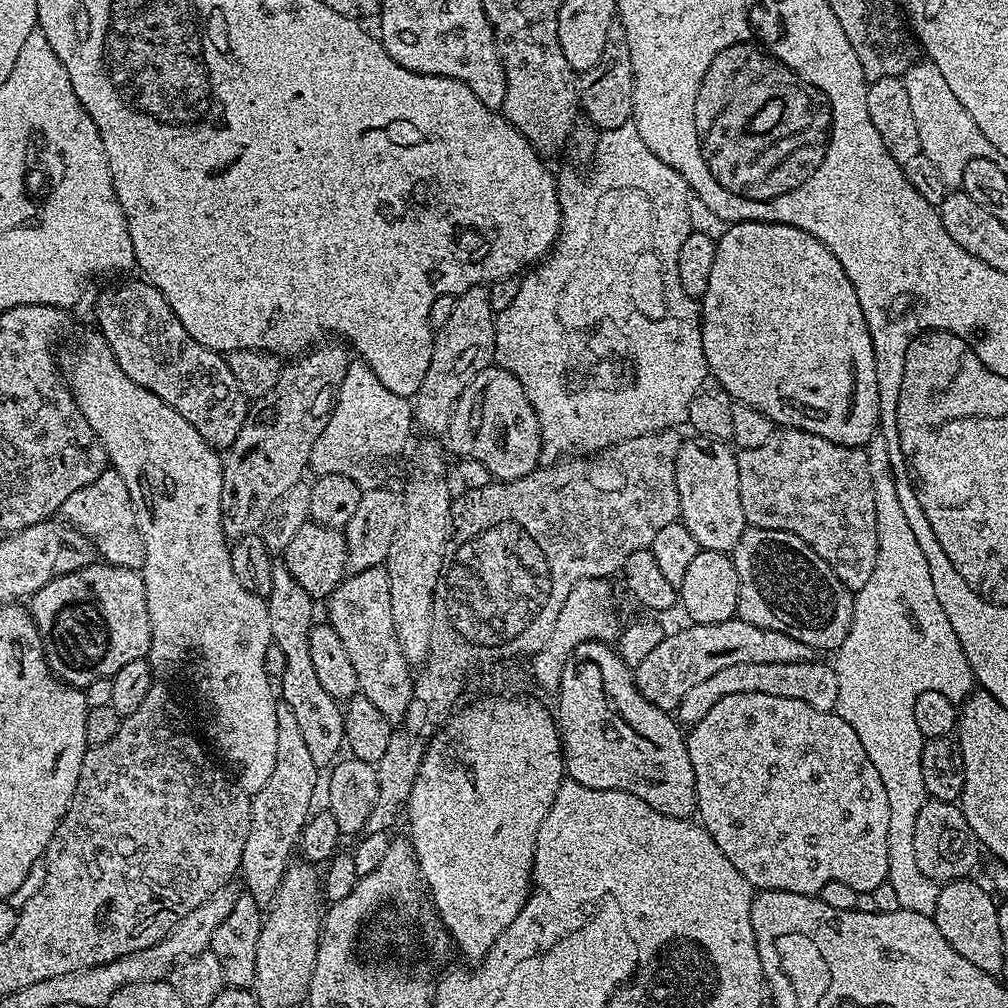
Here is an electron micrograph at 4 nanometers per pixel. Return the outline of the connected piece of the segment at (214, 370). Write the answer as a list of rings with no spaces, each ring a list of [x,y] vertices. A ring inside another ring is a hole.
[[[137,280],[106,288],[99,294],[94,308],[99,335],[110,346],[119,368],[131,381],[150,390],[168,406],[177,410],[213,448],[226,450],[232,444],[233,438],[241,432],[248,416],[250,402],[247,396],[235,381],[227,359],[212,348],[202,346],[189,334],[156,287],[145,280]]]

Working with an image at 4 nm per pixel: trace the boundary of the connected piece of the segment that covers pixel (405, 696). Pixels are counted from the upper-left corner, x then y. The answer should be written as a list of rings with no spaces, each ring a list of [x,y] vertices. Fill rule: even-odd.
[[[381,566],[345,575],[344,581],[328,597],[326,607],[328,607],[327,623],[332,625],[334,634],[342,638],[342,646],[346,646],[346,654],[350,654],[354,674],[358,674],[359,695],[370,698],[370,702],[374,702],[374,706],[378,706],[378,710],[386,714],[386,718],[393,726],[399,725],[406,710],[410,710],[414,676],[413,673],[408,673],[410,665],[402,654],[394,630],[394,614],[390,612],[390,582],[387,567]]]

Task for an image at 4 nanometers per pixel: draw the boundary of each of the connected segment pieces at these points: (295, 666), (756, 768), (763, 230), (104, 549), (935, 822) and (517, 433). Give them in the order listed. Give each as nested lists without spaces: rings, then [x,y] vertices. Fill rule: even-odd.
[[[288,628],[279,633],[278,642],[282,646],[282,654],[286,654],[286,674],[278,681],[278,692],[283,703],[294,710],[298,726],[302,729],[302,738],[313,756],[317,769],[324,770],[337,763],[344,743],[344,713],[341,705],[318,683],[318,674],[310,662],[310,646],[307,631],[299,632],[296,628]]]
[[[743,692],[730,694],[722,698],[722,702],[714,702],[702,722],[691,725],[686,736],[690,766],[694,766],[694,786],[696,787],[696,812],[700,816],[699,823],[708,832],[709,838],[722,850],[722,854],[746,878],[756,890],[782,890],[794,894],[816,896],[826,886],[826,882],[846,882],[858,892],[873,892],[888,878],[888,859],[886,858],[886,830],[890,830],[890,802],[886,798],[886,786],[882,786],[882,778],[878,778],[878,770],[874,770],[874,762],[870,762],[870,754],[866,754],[866,746],[854,734],[854,726],[846,722],[835,711],[823,712],[814,710],[814,706],[806,706],[806,702],[798,702],[798,698],[778,698],[778,694],[758,694]]]
[[[741,220],[727,225],[722,238],[716,241],[714,266],[710,269],[710,286],[702,298],[702,350],[706,354],[708,371],[726,386],[733,401],[754,406],[754,410],[762,410],[775,424],[785,428],[801,428],[804,432],[818,434],[835,444],[847,448],[864,448],[868,439],[877,435],[880,423],[878,410],[878,374],[874,366],[874,346],[870,338],[870,330],[866,326],[866,318],[862,306],[858,302],[858,294],[854,294],[854,286],[850,286],[850,278],[846,278],[846,270],[842,270],[842,262],[830,254],[830,250],[818,238],[806,234],[789,224],[768,224],[765,220]]]
[[[105,470],[98,474],[98,478],[90,482],[90,486],[74,490],[74,494],[70,494],[66,502],[62,502],[59,515],[76,531],[91,540],[93,549],[101,561],[123,568],[143,569],[144,543],[136,525],[136,511],[132,505],[130,490],[126,490],[122,474],[115,470]]]
[[[931,798],[925,801],[925,804],[919,805],[918,818],[914,822],[914,854],[922,874],[937,882],[971,877],[980,860],[982,845],[974,830],[970,830],[970,822],[966,822],[959,803],[951,804]]]
[[[489,366],[462,390],[446,433],[448,444],[460,458],[477,460],[497,481],[518,480],[535,472],[542,460],[540,423],[522,382],[506,369]]]

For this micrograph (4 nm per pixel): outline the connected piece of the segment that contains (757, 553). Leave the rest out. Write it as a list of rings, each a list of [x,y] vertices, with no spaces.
[[[748,526],[730,555],[740,583],[739,619],[766,630],[782,630],[814,650],[842,646],[852,625],[853,593],[802,538],[786,530]]]

